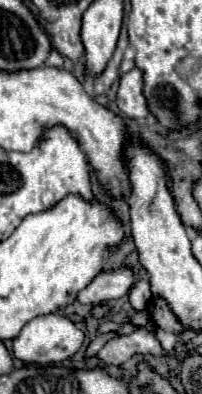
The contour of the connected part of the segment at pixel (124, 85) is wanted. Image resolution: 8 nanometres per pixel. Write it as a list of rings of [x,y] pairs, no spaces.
[[[138,68],[122,74],[116,92],[116,106],[120,108],[120,112],[134,120],[144,120],[148,116],[148,106],[142,96],[142,72]]]

